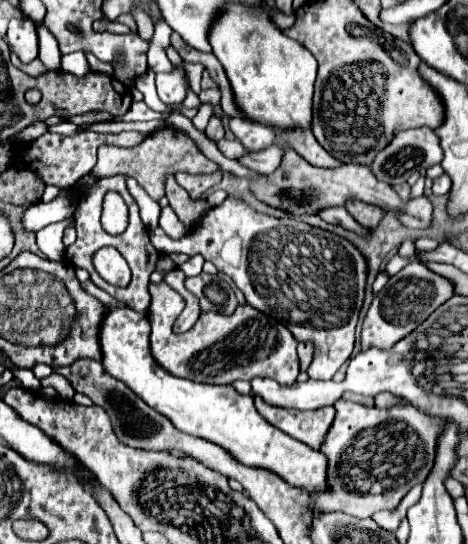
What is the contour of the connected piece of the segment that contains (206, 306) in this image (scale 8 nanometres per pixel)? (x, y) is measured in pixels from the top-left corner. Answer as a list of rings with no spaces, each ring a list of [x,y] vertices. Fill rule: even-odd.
[[[202,272],[198,276],[186,278],[186,288],[200,300],[202,312],[214,310],[214,312],[232,314],[238,304],[232,288],[220,276],[212,276],[212,274]]]

